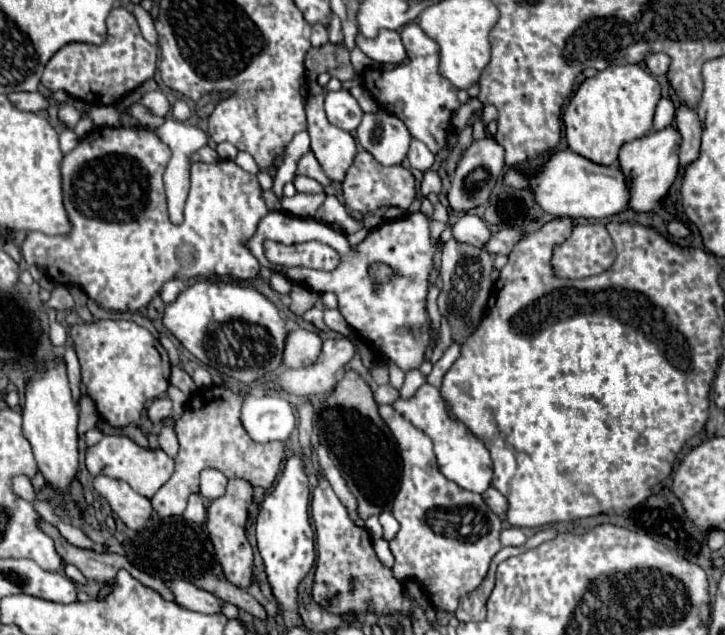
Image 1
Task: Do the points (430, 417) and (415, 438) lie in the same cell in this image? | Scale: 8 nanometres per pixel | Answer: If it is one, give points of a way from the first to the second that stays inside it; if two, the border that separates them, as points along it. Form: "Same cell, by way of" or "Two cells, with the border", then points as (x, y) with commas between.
Two cells, with the border (393, 404), (393, 407), (405, 419), (411, 421), (417, 429), (421, 429), (421, 431), (424, 431), (429, 436), (429, 439), (433, 442), (439, 470)

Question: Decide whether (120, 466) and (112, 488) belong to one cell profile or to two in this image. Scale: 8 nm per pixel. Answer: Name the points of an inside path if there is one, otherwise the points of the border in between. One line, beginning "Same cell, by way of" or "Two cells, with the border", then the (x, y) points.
Two cells, with the border (92, 479), (98, 476), (120, 479), (128, 483), (131, 489), (139, 493), (139, 495), (150, 498)

